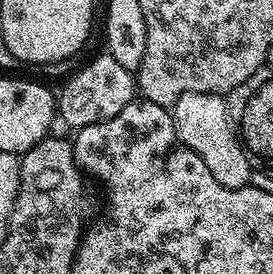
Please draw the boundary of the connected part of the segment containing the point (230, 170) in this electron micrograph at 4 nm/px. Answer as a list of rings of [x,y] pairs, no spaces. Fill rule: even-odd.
[[[185,93],[180,95],[180,99],[172,107],[172,116],[176,135],[184,145],[192,151],[196,151],[196,155],[200,155],[200,159],[204,159],[204,167],[208,167],[208,171],[212,171],[216,183],[229,189],[242,189],[250,184],[252,161],[242,146],[242,140],[238,138],[236,122],[230,116],[230,107],[225,96],[216,93]]]

